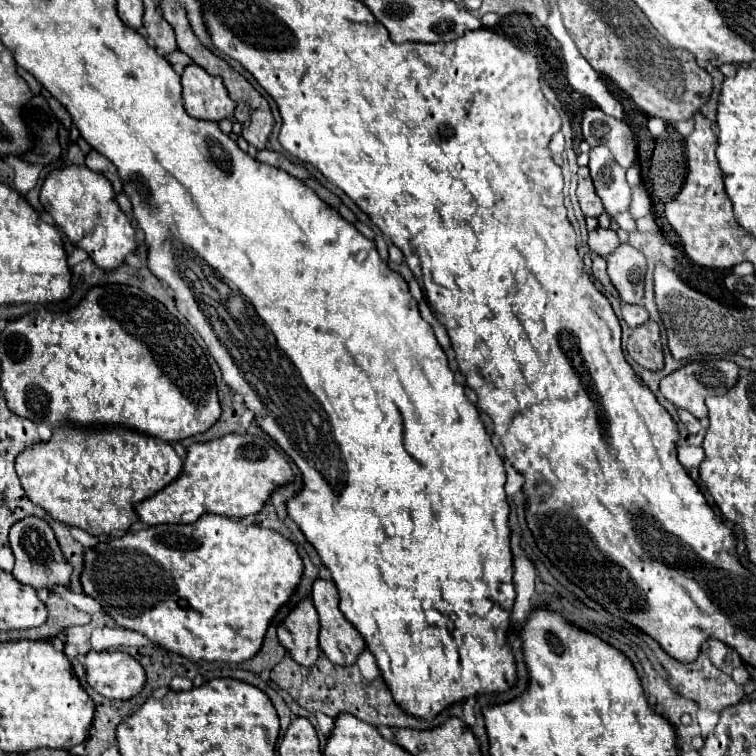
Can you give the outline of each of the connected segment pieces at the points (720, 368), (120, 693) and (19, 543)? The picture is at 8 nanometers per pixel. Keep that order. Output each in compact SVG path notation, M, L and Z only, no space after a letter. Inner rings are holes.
M695 360L685 364L683 368L667 374L665 378L661 378L661 394L675 404L677 408L689 410L695 418L705 418L707 416L707 406L705 406L705 398L707 396L721 396L727 394L733 384L739 378L739 366L731 360Z
M95 652L85 656L89 686L107 700L131 700L145 682L143 666L125 652Z
M33 516L19 520L17 524L13 524L13 528L9 532L9 544L15 554L15 568L11 574L21 584L33 586L35 590L47 590L47 592L55 592L57 588L69 588L73 568L67 562L67 558L63 556L57 540L55 540L55 534L45 520L33 518Z

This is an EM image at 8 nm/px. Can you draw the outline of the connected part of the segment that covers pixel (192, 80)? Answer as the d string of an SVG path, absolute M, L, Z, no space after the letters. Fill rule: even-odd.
M189 64L181 74L181 84L185 110L189 116L211 122L219 122L223 118L233 116L235 104L229 98L219 76L211 76L201 66Z

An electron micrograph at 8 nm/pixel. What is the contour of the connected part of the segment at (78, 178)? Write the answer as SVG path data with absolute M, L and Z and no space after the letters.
M67 166L65 170L51 172L43 182L39 200L69 242L83 248L101 270L119 268L129 254L137 252L131 220L115 202L115 190L101 172L91 172L87 166Z

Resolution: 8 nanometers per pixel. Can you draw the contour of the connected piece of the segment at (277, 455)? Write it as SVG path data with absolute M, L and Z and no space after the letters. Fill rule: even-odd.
M229 434L221 440L191 444L181 476L155 496L139 502L135 512L145 524L193 524L203 514L245 518L259 514L271 492L293 480L291 462L267 438Z

